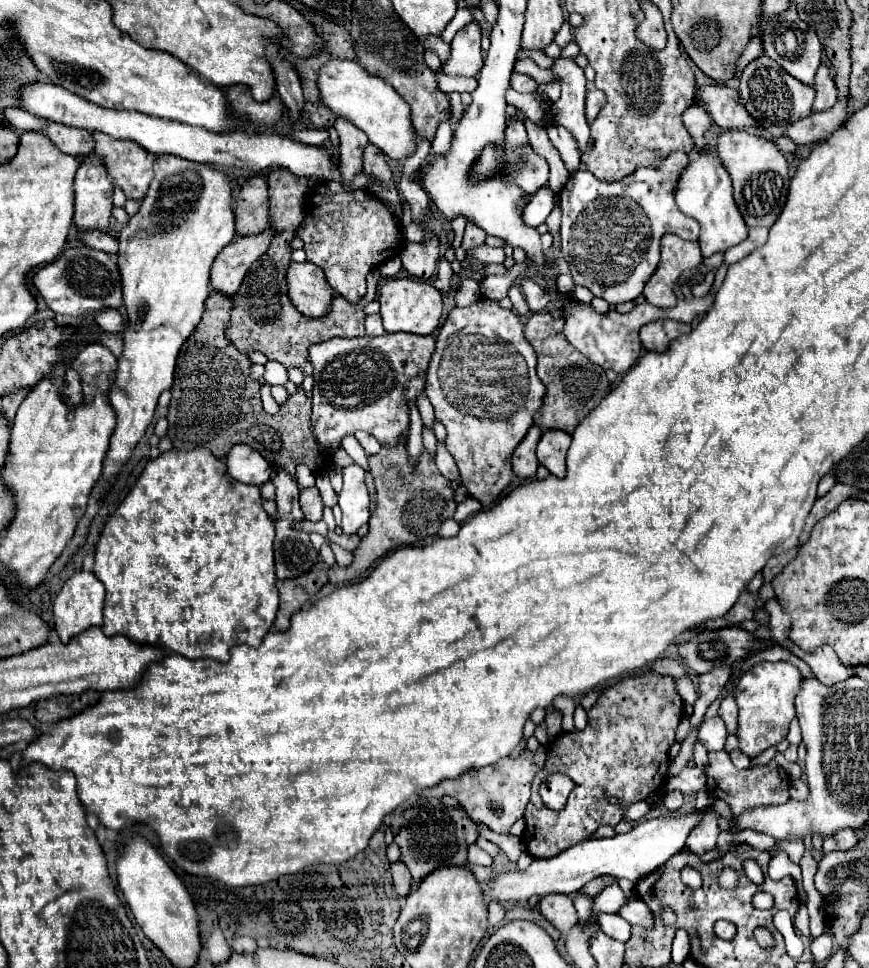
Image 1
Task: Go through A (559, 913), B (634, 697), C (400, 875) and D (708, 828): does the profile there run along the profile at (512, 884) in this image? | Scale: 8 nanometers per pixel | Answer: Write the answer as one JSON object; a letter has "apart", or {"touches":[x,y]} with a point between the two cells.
{"A":{"touches":[556,893]},"B":{"touches":[562,850]},"C":"apart","D":{"touches":[693,829]}}

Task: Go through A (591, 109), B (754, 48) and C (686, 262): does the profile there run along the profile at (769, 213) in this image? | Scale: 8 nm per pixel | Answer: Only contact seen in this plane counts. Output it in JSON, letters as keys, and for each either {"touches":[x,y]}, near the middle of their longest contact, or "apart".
{"A":"apart","B":"apart","C":"apart"}

